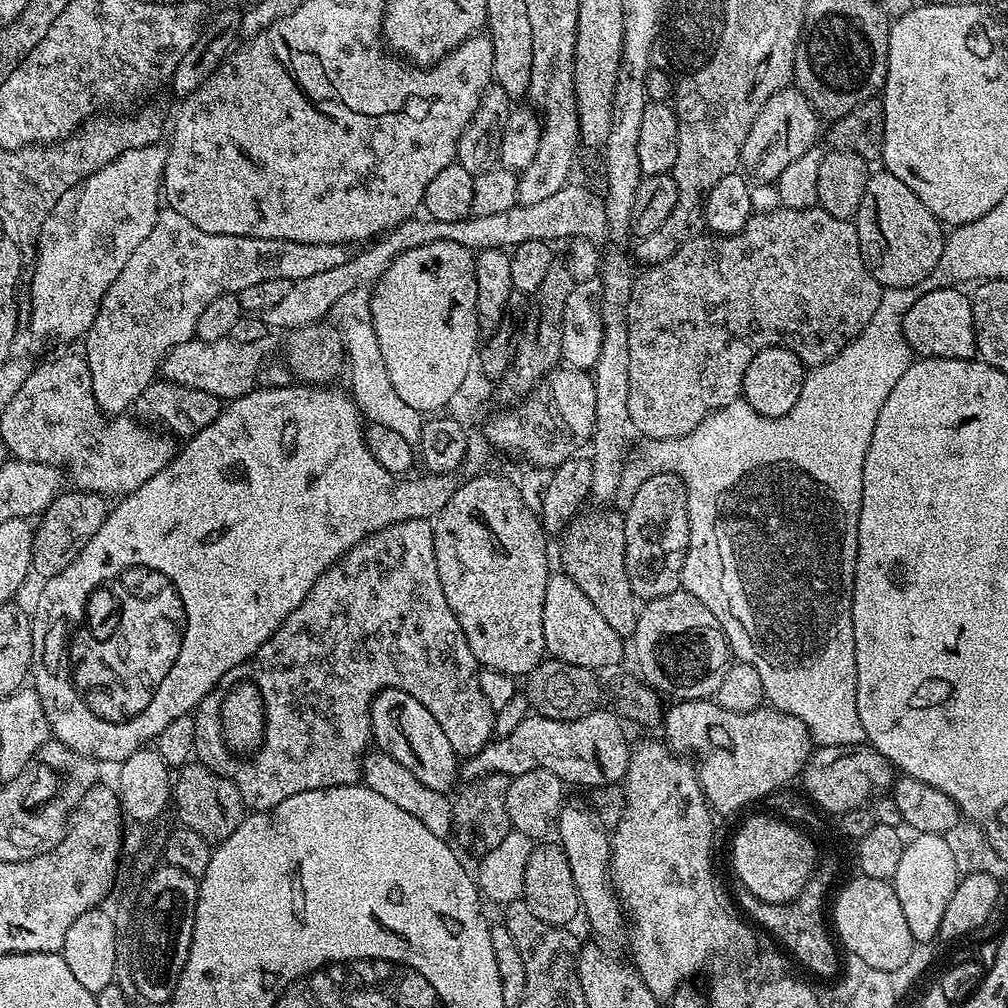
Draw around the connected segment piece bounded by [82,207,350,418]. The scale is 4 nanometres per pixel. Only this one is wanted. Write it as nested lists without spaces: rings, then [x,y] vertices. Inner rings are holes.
[[[165,207],[156,220],[154,230],[142,238],[142,246],[126,258],[122,274],[106,290],[98,318],[90,326],[88,335],[83,337],[82,355],[88,362],[90,382],[94,390],[94,402],[100,411],[109,418],[123,416],[135,405],[138,394],[146,390],[158,376],[160,363],[174,346],[193,339],[196,335],[198,318],[214,298],[231,292],[239,293],[246,286],[255,286],[258,282],[270,282],[270,278],[300,280],[325,273],[345,265],[350,255],[347,244],[303,244],[289,240],[271,240],[253,236],[227,236],[210,234],[198,230],[190,218],[182,218],[173,208]]]

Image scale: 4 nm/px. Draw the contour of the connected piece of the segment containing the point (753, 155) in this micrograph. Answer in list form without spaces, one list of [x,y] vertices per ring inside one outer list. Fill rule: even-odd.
[[[789,86],[770,94],[770,98],[766,98],[766,106],[758,110],[758,118],[754,118],[750,134],[746,134],[746,142],[740,151],[740,168],[753,181],[775,182],[782,170],[790,166],[790,162],[795,162],[801,154],[806,154],[806,150],[817,147],[819,140],[816,139],[822,136],[820,124],[822,125],[821,117],[816,115],[812,103],[799,88]]]

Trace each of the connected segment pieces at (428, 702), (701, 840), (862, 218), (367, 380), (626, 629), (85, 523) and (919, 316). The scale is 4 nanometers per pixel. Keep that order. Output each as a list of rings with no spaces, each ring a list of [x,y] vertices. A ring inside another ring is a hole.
[[[407,520],[391,524],[389,528],[378,530],[372,536],[367,536],[362,542],[358,542],[358,546],[351,548],[337,564],[332,565],[322,574],[318,582],[314,582],[302,606],[298,606],[298,610],[294,610],[284,619],[280,629],[252,657],[250,680],[260,688],[262,698],[265,700],[264,740],[254,752],[256,760],[243,764],[240,761],[243,759],[236,758],[230,769],[232,781],[238,786],[244,803],[249,809],[271,812],[273,808],[286,802],[286,798],[294,794],[302,794],[306,790],[337,788],[361,783],[364,757],[368,755],[370,745],[373,743],[372,703],[376,696],[387,688],[402,690],[418,698],[418,702],[422,702],[422,706],[426,706],[426,710],[434,714],[438,726],[442,726],[443,732],[446,733],[446,738],[450,738],[450,746],[454,746],[457,757],[477,756],[487,744],[492,743],[496,731],[496,713],[492,711],[490,702],[486,702],[485,696],[482,695],[482,686],[478,686],[480,674],[474,658],[474,650],[470,650],[470,642],[466,642],[466,634],[462,634],[462,626],[458,626],[458,618],[454,618],[454,610],[450,610],[450,602],[446,602],[446,594],[442,594],[442,582],[438,578],[438,562],[434,558],[432,529],[433,525],[427,520]]]
[[[648,740],[631,749],[628,772],[622,781],[624,816],[610,836],[610,871],[612,886],[624,905],[630,928],[632,924],[631,963],[655,996],[668,998],[683,985],[680,984],[683,980],[698,975],[711,956],[734,947],[744,932],[745,921],[730,892],[724,889],[712,869],[713,813],[704,799],[697,769],[683,755],[673,752],[667,743],[657,740]]]
[[[887,170],[873,171],[866,182],[866,190],[862,194],[862,202],[858,202],[858,210],[854,217],[862,262],[871,272],[872,277],[885,288],[914,288],[923,285],[924,279],[938,266],[938,258],[942,258],[942,250],[946,239],[945,229],[930,210],[922,203],[922,198],[906,186],[894,174]]]
[[[354,289],[338,298],[328,315],[329,323],[339,332],[343,340],[348,375],[350,374],[351,395],[360,409],[361,415],[372,424],[382,425],[384,429],[397,431],[412,447],[421,440],[424,425],[423,413],[402,401],[390,383],[390,376],[382,362],[382,350],[374,332],[373,314],[370,313],[371,293],[365,289]]]
[[[596,510],[576,517],[564,529],[560,540],[560,564],[563,575],[568,576],[594,602],[598,614],[610,622],[610,627],[622,638],[631,638],[638,626],[638,597],[630,586],[626,570],[626,534],[624,517],[619,511]]]
[[[79,490],[61,491],[47,510],[39,517],[32,535],[32,572],[40,578],[57,576],[66,570],[79,556],[80,551],[98,534],[102,522],[106,522],[110,504],[105,497],[96,492],[81,492]]]
[[[956,286],[921,291],[920,297],[904,315],[906,342],[920,358],[958,358],[970,360],[977,355],[972,297]]]

